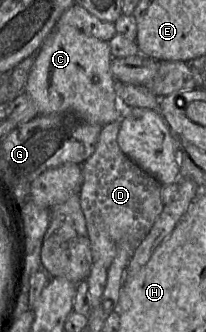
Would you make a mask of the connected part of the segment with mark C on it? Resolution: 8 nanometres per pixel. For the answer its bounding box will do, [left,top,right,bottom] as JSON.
[24,26,121,126]

